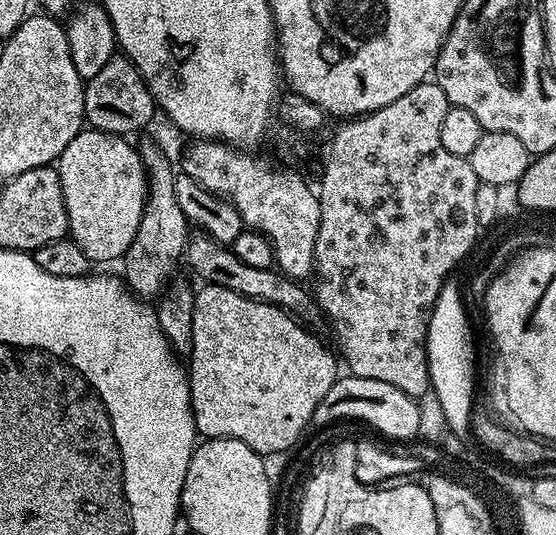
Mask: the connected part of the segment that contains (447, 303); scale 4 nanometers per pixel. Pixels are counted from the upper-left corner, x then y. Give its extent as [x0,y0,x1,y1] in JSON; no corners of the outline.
[427,276,476,440]

